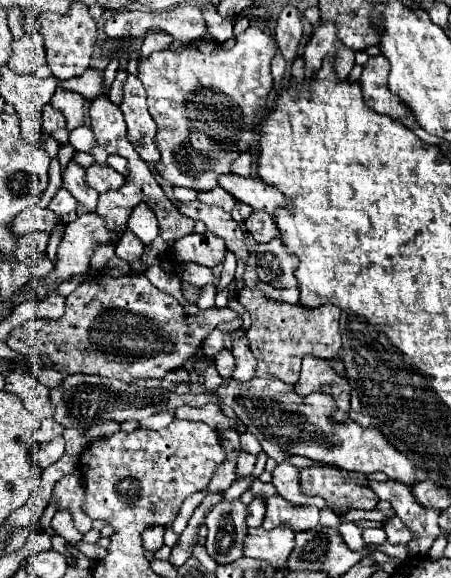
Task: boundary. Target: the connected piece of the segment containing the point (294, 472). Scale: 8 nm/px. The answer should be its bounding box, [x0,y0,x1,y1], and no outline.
[271,460,315,506]

